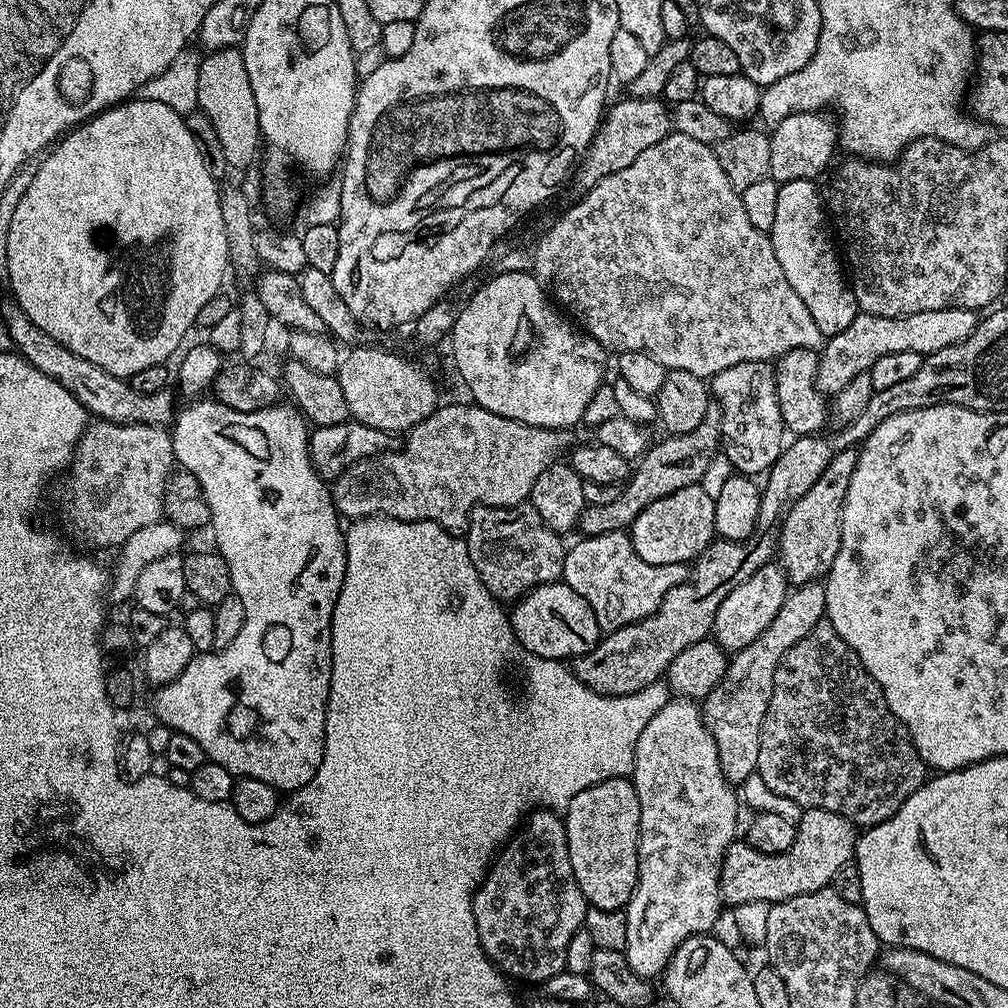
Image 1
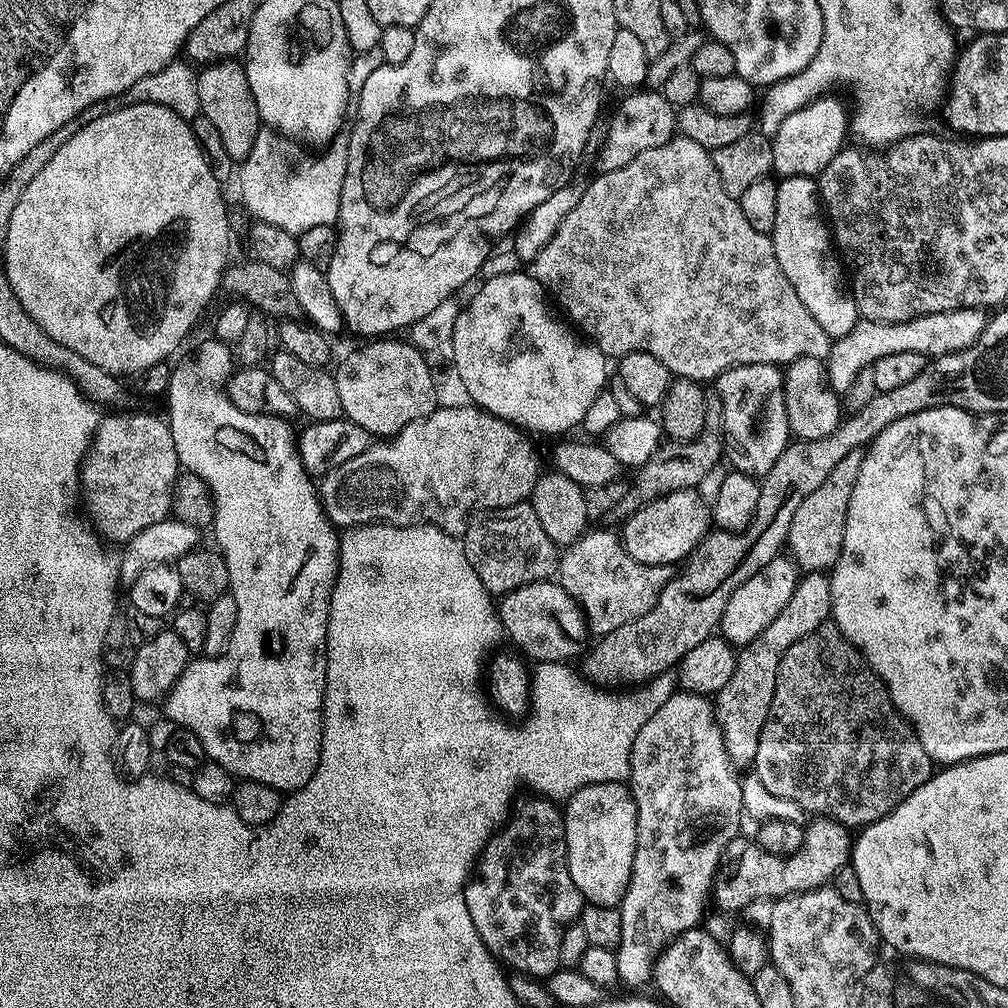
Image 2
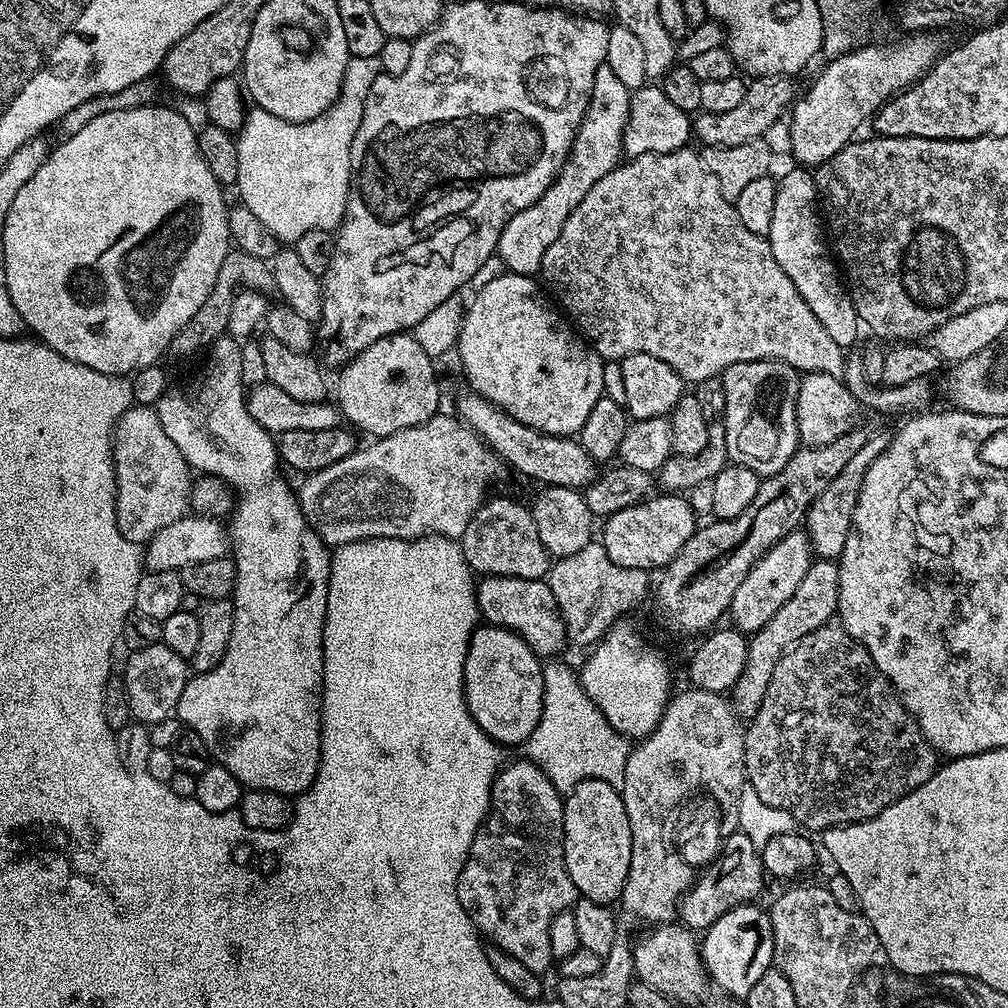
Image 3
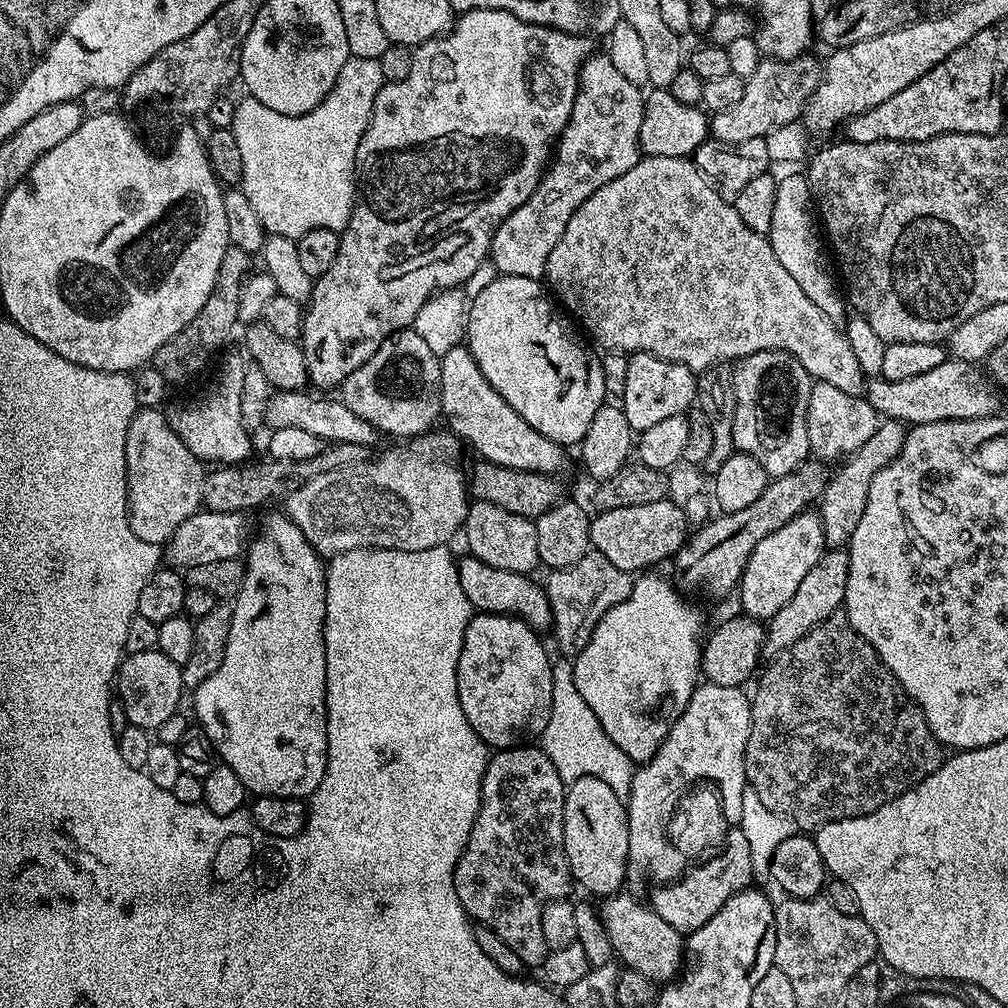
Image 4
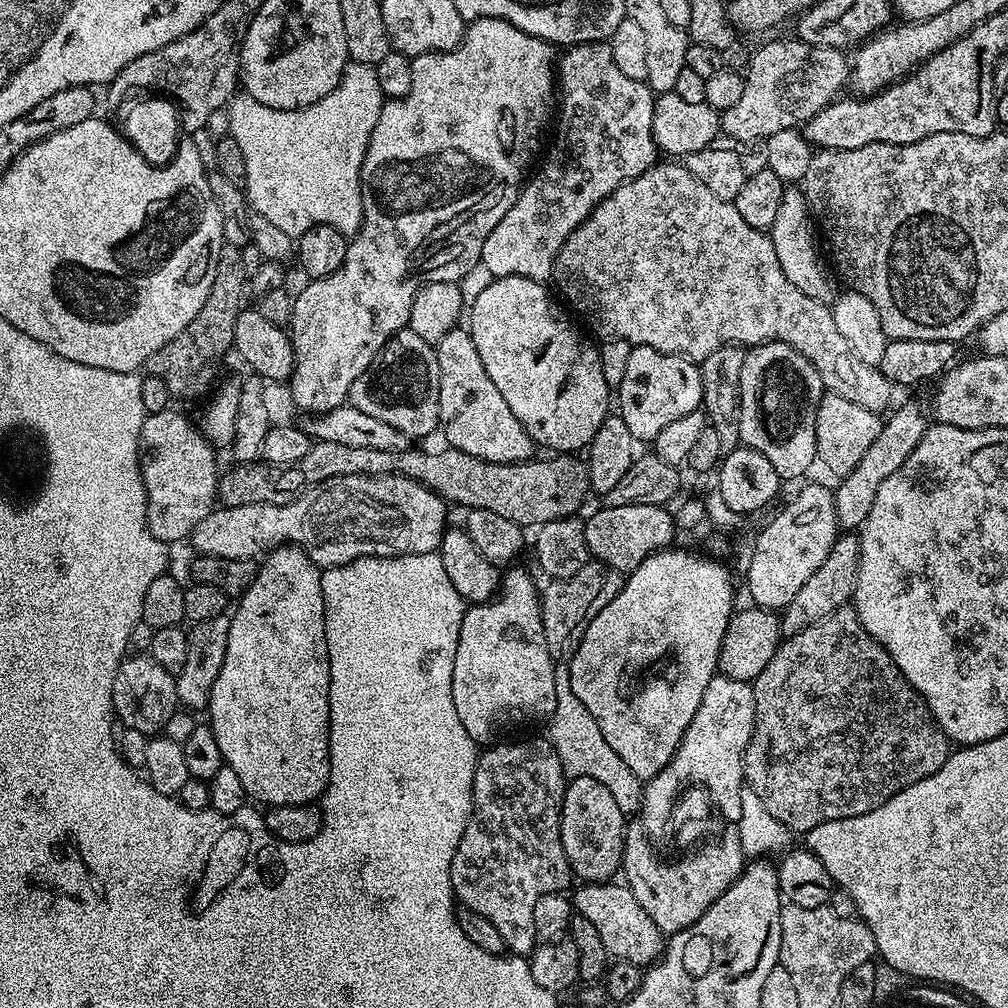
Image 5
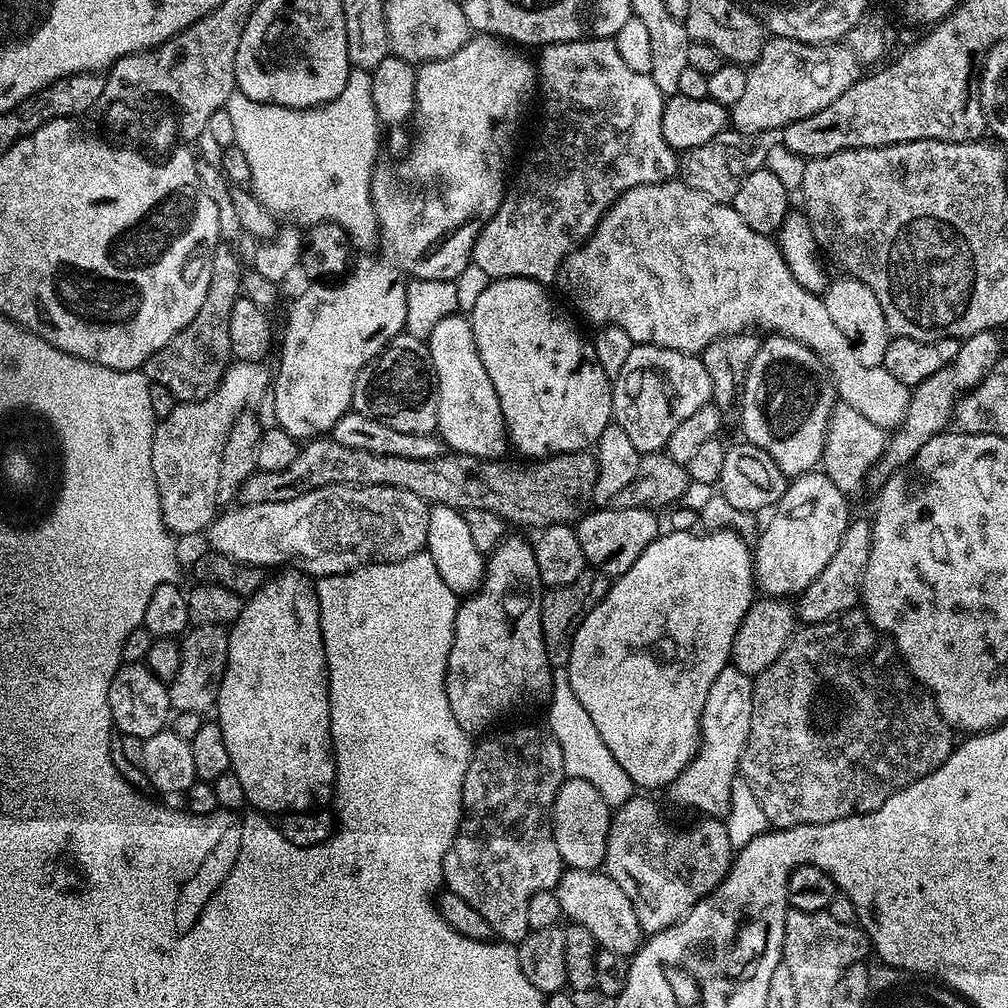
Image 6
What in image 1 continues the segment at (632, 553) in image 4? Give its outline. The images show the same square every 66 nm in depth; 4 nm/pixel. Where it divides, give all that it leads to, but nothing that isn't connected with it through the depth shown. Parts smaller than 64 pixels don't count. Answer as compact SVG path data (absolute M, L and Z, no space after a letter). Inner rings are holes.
M703 483L682 486L682 490L674 490L674 494L666 494L666 498L650 502L650 506L646 506L646 510L634 518L630 529L632 545L638 558L654 566L695 561L701 552L708 549L716 536L715 505L714 497L706 494Z

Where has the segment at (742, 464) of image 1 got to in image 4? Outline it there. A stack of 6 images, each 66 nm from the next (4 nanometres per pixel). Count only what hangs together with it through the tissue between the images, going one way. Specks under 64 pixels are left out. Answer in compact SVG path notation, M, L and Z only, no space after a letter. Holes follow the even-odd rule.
M766 350L745 356L735 365L732 377L736 399L733 449L758 458L770 478L790 474L810 456L806 410L814 383L811 374L798 358L778 350Z

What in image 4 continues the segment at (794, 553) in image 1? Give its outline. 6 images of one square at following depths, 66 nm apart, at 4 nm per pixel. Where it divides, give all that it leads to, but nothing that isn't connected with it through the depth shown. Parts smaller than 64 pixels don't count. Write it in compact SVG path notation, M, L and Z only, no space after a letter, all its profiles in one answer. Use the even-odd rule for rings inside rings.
M885 419L880 427L870 434L866 446L853 452L839 465L836 473L831 473L830 479L825 483L824 495L818 504L818 515L824 531L824 542L829 549L844 548L850 542L858 522L862 518L862 510L866 510L866 497L870 495L870 482L878 470L882 470L898 454L902 454L906 428L897 420Z

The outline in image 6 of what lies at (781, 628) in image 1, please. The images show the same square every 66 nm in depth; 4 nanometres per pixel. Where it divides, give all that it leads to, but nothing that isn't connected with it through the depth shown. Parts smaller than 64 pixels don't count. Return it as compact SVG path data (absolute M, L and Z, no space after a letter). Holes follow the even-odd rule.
M849 519L846 534L842 534L842 542L838 542L838 550L834 550L834 558L826 562L826 570L822 570L822 574L818 574L818 578L814 578L814 582L810 582L810 586L806 586L806 590L795 601L794 607L804 624L833 620L835 616L841 616L861 603L860 584L864 581L871 545L871 519Z

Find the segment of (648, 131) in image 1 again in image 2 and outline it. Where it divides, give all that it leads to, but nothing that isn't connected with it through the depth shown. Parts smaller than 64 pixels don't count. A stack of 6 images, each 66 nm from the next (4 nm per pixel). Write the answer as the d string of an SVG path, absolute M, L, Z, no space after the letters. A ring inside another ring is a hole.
M632 90L616 108L612 122L608 126L608 137L600 152L600 172L618 170L626 162L634 162L638 154L654 150L654 146L666 146L678 132L678 112L670 102L666 102L663 91Z

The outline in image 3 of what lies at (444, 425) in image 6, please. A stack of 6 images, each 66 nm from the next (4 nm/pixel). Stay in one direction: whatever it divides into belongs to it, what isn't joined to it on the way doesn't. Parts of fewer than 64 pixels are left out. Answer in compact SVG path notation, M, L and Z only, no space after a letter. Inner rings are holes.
M466 390L457 398L454 412L500 455L501 460L511 467L513 464L522 475L537 480L537 485L566 486L583 490L596 480L598 462L590 458L586 450L582 450L579 439L570 436L547 436L544 432L534 430L473 390Z

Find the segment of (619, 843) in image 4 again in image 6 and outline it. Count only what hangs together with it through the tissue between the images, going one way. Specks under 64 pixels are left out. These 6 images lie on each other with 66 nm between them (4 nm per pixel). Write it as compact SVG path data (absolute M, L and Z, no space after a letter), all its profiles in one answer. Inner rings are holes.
M575 778L565 779L552 807L552 833L558 842L558 854L568 868L597 870L606 858L606 842L612 825L613 809L590 782Z

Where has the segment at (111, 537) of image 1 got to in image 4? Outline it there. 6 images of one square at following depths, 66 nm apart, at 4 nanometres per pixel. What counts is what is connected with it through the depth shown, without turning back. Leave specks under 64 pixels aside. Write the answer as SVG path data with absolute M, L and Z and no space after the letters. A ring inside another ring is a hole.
M140 408L126 434L128 471L128 521L130 530L142 542L167 544L168 540L194 513L201 511L205 465L178 438L160 408Z

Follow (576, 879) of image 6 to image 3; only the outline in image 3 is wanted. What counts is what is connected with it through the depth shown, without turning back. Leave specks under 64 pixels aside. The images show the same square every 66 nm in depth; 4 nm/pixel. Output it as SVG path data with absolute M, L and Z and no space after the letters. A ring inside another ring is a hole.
M680 922L658 924L647 929L648 933L632 944L632 961L635 979L654 986L663 996L684 1004L704 1004L714 993L714 985L704 969L700 957L701 941L691 928Z

